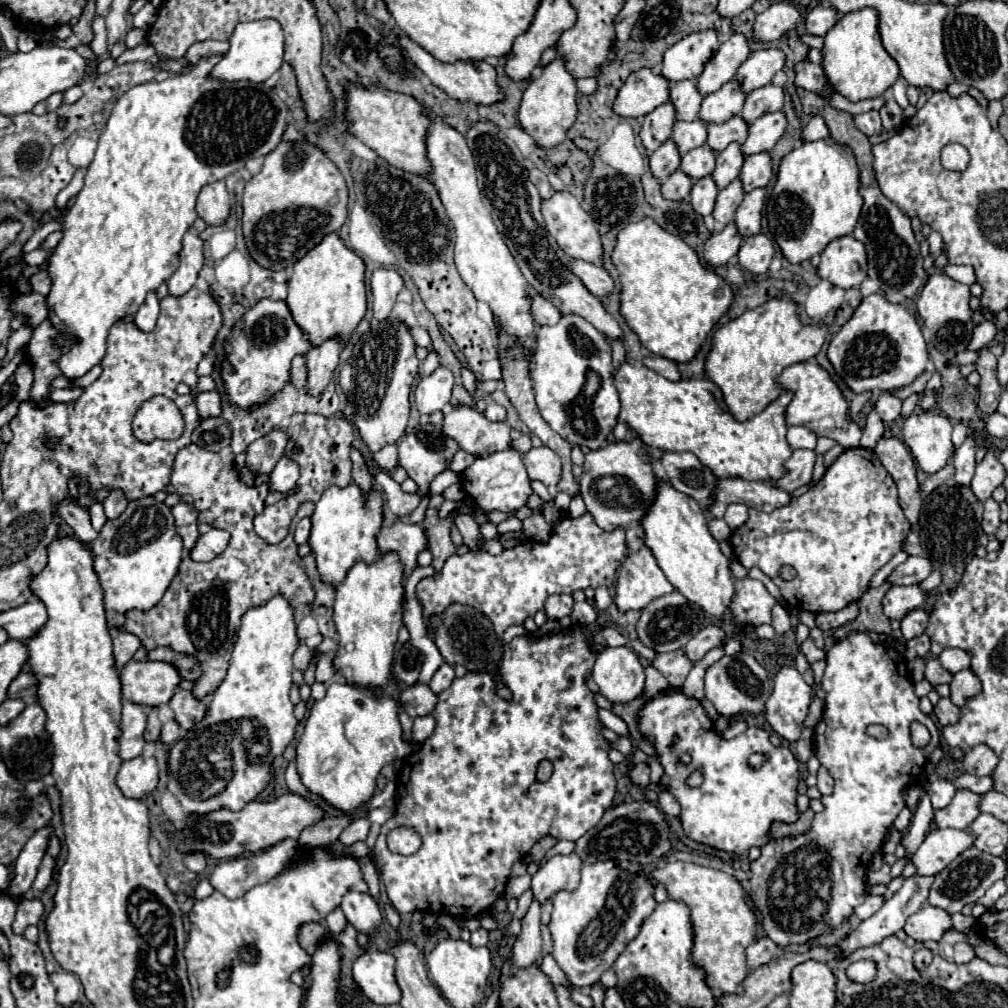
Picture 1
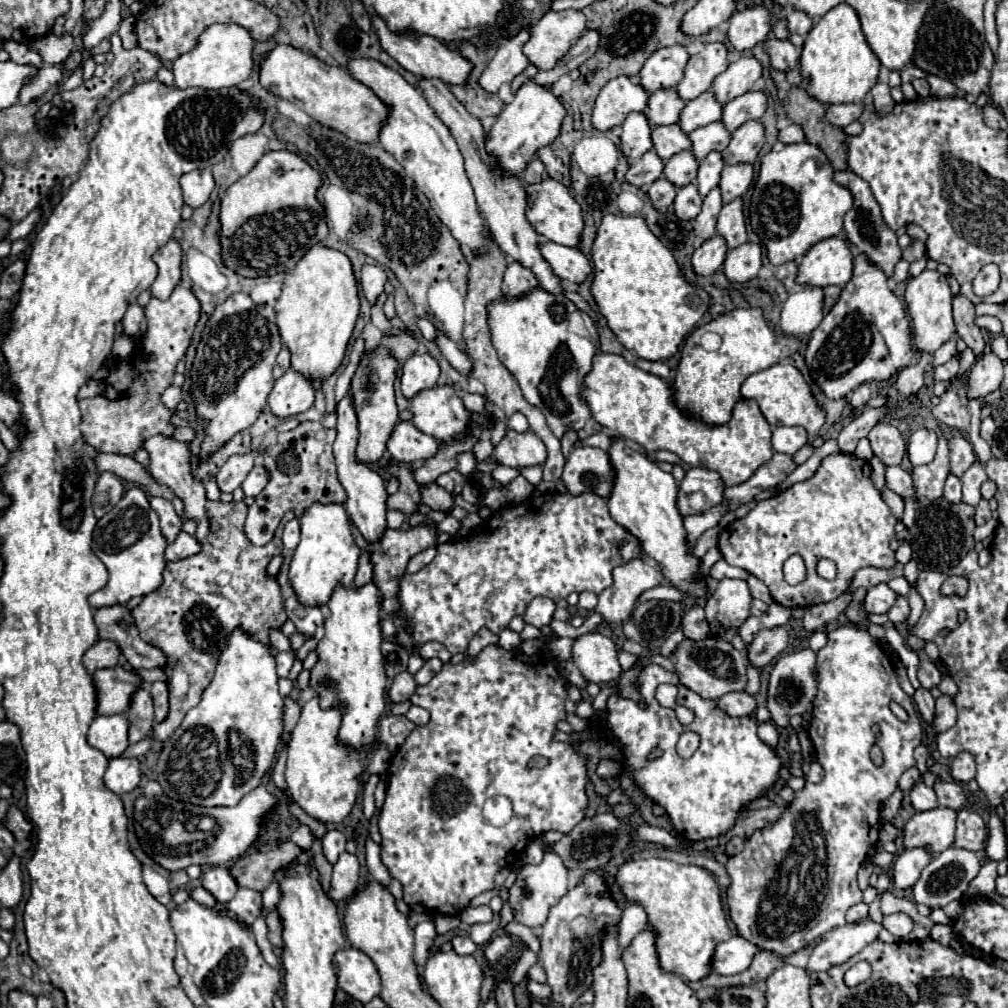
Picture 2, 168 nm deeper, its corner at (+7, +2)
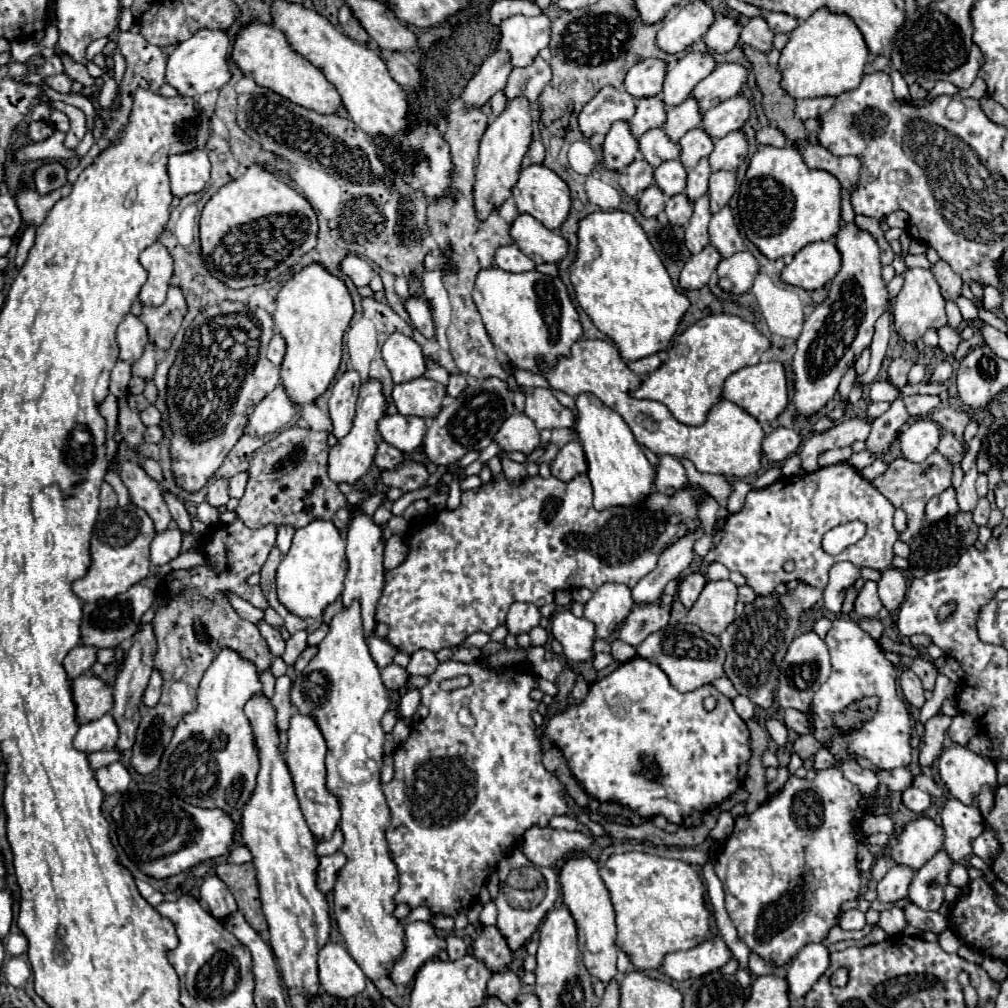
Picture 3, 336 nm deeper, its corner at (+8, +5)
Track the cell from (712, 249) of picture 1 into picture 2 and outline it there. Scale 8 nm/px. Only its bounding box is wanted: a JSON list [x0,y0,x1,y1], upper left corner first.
[692,235,726,275]

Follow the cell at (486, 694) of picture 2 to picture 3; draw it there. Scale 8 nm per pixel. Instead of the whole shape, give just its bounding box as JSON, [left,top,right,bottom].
[383,660,567,916]

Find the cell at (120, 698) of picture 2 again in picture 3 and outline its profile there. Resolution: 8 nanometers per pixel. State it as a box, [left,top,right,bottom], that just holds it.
[71,674,113,724]

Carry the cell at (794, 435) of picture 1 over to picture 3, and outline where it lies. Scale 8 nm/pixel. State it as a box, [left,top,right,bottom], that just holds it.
[763,428,801,462]

